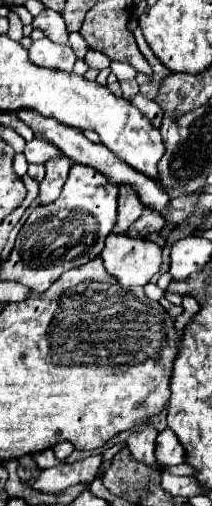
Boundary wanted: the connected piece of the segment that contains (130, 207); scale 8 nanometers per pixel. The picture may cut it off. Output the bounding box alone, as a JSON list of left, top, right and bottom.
[116,186,146,234]

